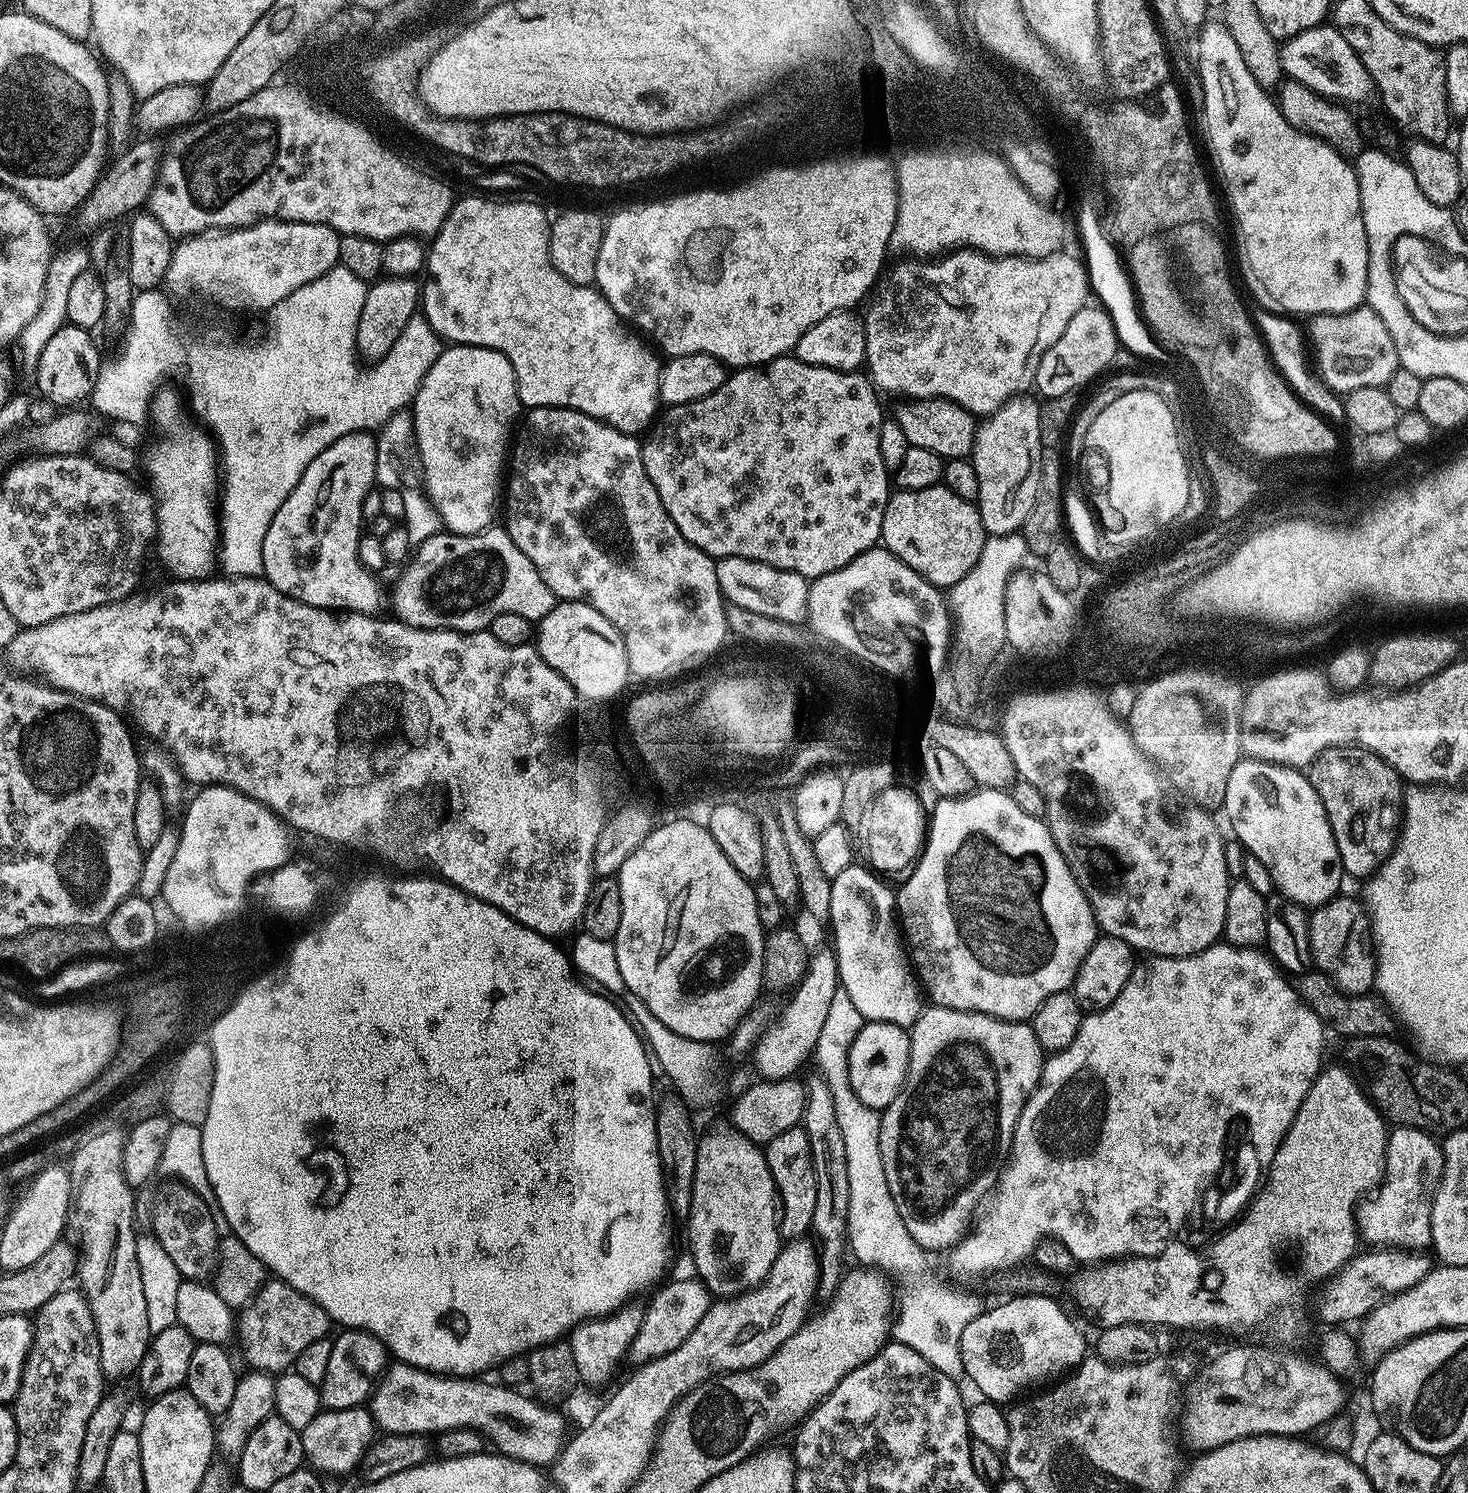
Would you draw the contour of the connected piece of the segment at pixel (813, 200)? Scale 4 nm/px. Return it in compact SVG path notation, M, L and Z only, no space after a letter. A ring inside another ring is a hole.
M870 154L865 158L864 164L856 164L853 168L840 168L840 172L836 172L836 168L820 168L816 176L796 176L796 172L772 172L772 176L764 176L764 180L752 184L752 188L744 188L741 192L728 192L728 196L715 196L712 192L705 196L689 196L684 190L669 200L656 200L653 204L642 205L641 208L624 208L612 217L609 215L604 225L602 246L598 250L595 287L606 298L606 302L614 306L620 319L635 325L665 357L701 352L718 358L725 366L739 370L768 364L779 356L787 356L795 349L798 338L802 338L804 331L814 326L814 322L822 322L822 318L835 312L855 309L855 304L872 287L877 287L885 271L884 259L890 256L892 231L898 214L898 194L893 165L888 165L882 157L880 154Z

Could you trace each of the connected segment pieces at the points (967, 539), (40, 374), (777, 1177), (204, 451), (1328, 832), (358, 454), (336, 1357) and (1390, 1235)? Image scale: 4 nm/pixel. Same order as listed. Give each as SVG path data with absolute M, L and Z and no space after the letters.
M938 483L926 490L896 490L889 495L880 540L910 570L941 590L955 586L978 562L986 539L980 509Z
M63 326L46 343L41 357L34 371L36 388L41 397L44 397L55 406L80 406L89 399L96 375L100 373L102 359L96 344L92 341L93 333L86 328Z
M803 1127L791 1128L768 1141L764 1148L764 1157L772 1180L776 1184L780 1235L785 1241L801 1239L811 1229L816 1197L810 1142L806 1138Z
M160 404L156 420L164 437L148 448L148 484L156 508L154 552L160 555L169 577L207 580L218 564L218 448L203 427L195 428L180 416L176 404Z
M1240 759L1230 770L1230 782L1226 782L1222 812L1228 815L1231 835L1244 845L1247 855L1258 858L1258 862L1270 870L1273 889L1277 893L1281 892L1285 901L1311 910L1334 899L1341 891L1340 883L1346 880L1346 873L1338 854L1338 846L1334 842L1332 827L1314 786L1301 769L1261 760Z
M351 432L342 438L338 438L330 446L326 446L326 450L322 450L322 454L318 454L318 458L314 458L314 462L310 462L310 466L306 466L298 486L294 486L294 490L286 498L286 502L282 502L282 506L278 506L278 514L274 514L274 522L270 522L270 530L266 530L266 542L262 542L262 566L264 567L263 579L275 586L282 595L293 596L295 600L300 600L302 603L315 608L343 610L347 613L363 612L365 614L372 614L377 611L375 608L380 604L380 588L376 585L377 577L361 564L357 556L362 535L362 529L360 529L360 524L362 525L360 515L362 502L366 498L366 494L373 491L376 484L375 446L376 437L372 432Z
M350 1328L341 1333L340 1337L332 1340L326 1378L322 1378L318 1385L320 1407L324 1410L338 1411L361 1407L371 1397L390 1360L390 1353L383 1342L371 1336L369 1332L360 1328Z
M1393 1127L1388 1132L1388 1145L1384 1147L1384 1174L1375 1189L1376 1197L1365 1199L1356 1210L1359 1235L1372 1243L1369 1245L1383 1246L1388 1250L1427 1249L1432 1242L1432 1198L1436 1195L1443 1169L1444 1150L1433 1133L1423 1132L1421 1128Z

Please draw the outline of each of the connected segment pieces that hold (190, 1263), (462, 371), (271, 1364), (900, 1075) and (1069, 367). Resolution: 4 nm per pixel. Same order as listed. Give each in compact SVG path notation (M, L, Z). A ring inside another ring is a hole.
M164 1182L152 1204L150 1232L165 1247L171 1261L185 1280L207 1281L217 1267L218 1235L216 1220L209 1201L185 1182ZM208 1204L209 1208L208 1209ZM212 1212L213 1216L212 1217Z
M473 344L445 347L434 366L430 366L426 378L422 378L422 386L416 392L410 409L415 432L414 452L424 463L422 491L440 515L441 525L457 536L484 531L493 523L492 515L498 512L502 481L506 476L506 457L522 412L514 366L510 366L503 354L489 348Z
M269 1279L255 1298L239 1313L238 1336L240 1348L253 1369L269 1374L280 1374L295 1365L298 1354L310 1346L310 1342L325 1339L329 1335L330 1321L326 1310L310 1298L294 1290L283 1280Z
M884 1021L865 1023L864 1029L854 1038L854 1046L850 1046L850 1086L854 1086L854 1094L866 1106L883 1110L898 1098L902 1086L908 1077L910 1066L910 1032L907 1028L887 1024Z
M1086 306L1070 318L1066 330L1062 330L1062 338L1042 354L1042 362L1038 362L1036 371L1035 391L1041 392L1041 397L1057 396L1067 392L1080 390L1083 384L1088 384L1099 372L1108 368L1108 363L1116 356L1118 341L1114 322L1107 309L1101 306Z

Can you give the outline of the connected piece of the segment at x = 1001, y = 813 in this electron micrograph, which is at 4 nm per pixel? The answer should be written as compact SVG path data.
M981 787L966 796L940 798L935 801L936 809L930 812L930 827L926 833L926 843L914 865L907 873L908 881L895 893L895 911L898 913L899 927L910 953L911 963L918 973L919 983L933 1005L942 1008L953 1008L963 1012L981 1012L995 1016L997 1020L1031 1021L1032 1015L1050 998L1059 992L1067 992L1076 980L1078 970L1098 935L1096 916L1090 902L1076 880L1068 862L1047 823L1040 820L1025 805L1020 804L1015 795L998 788Z

